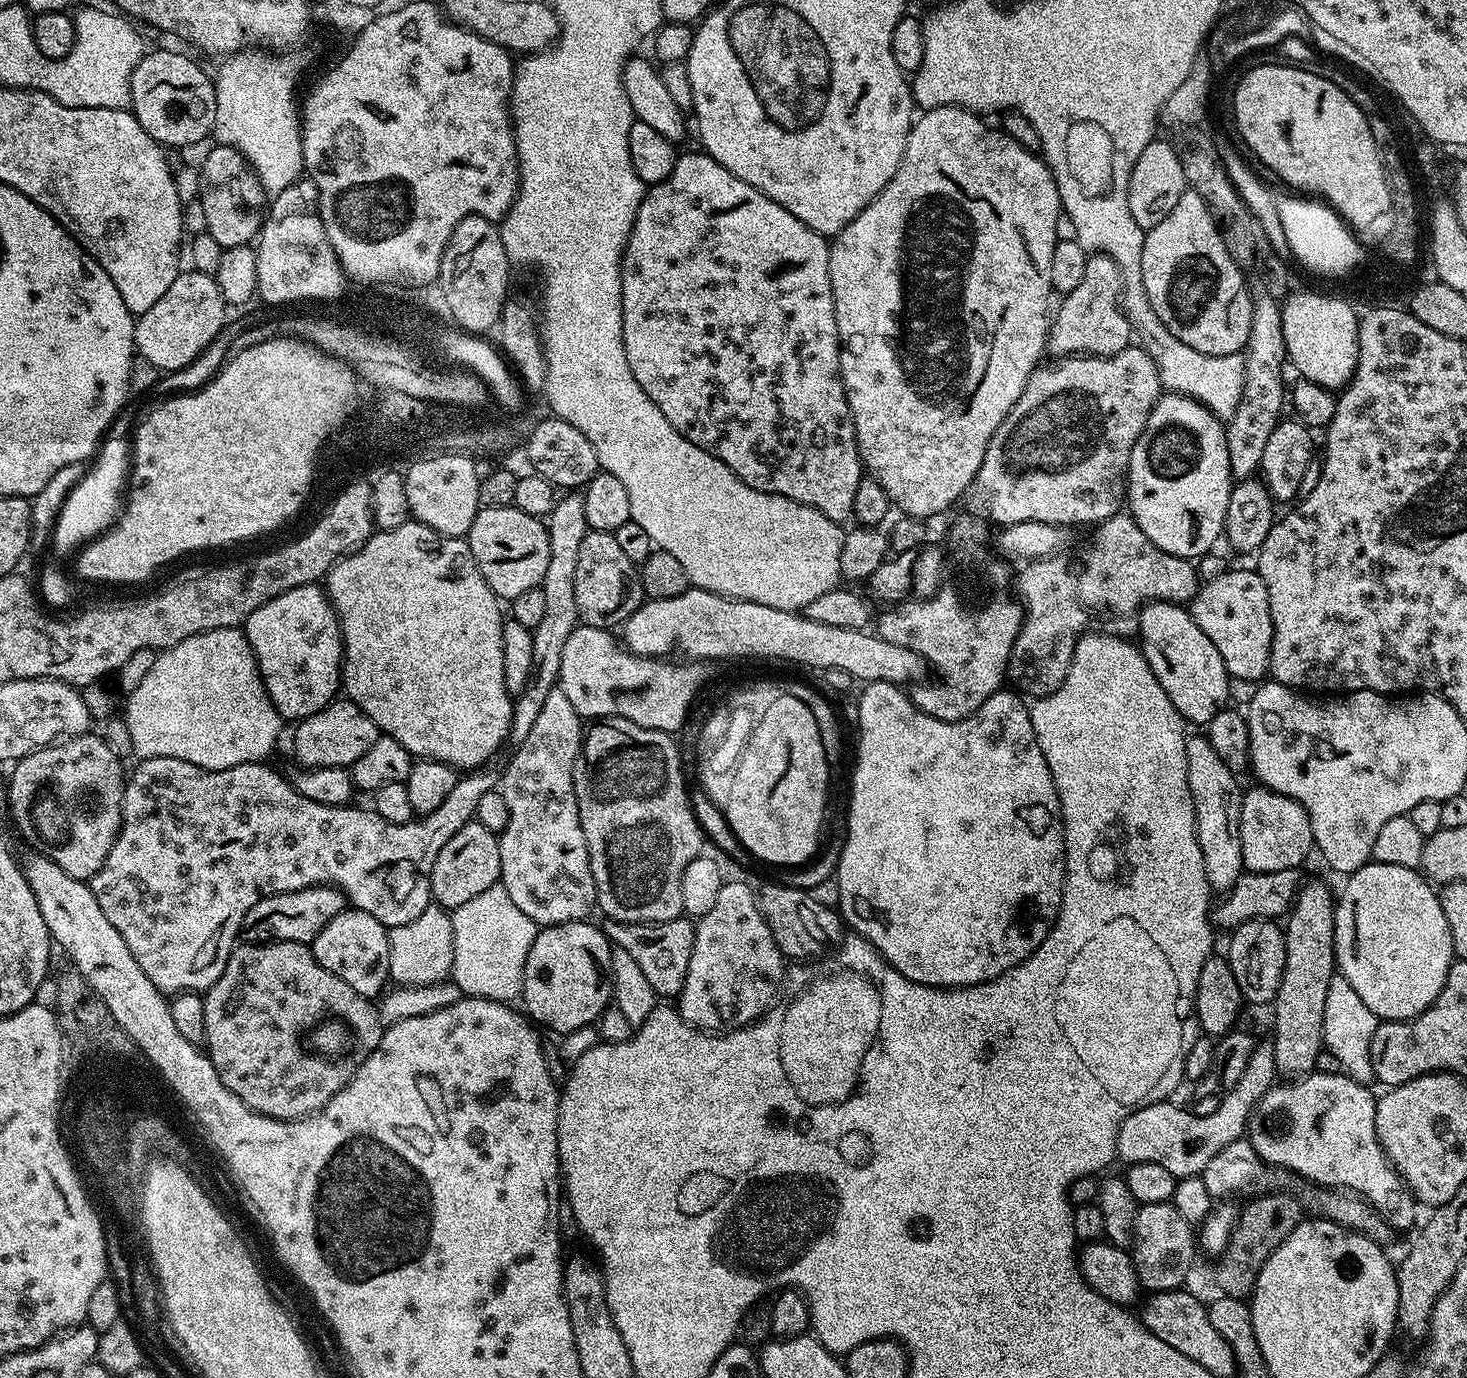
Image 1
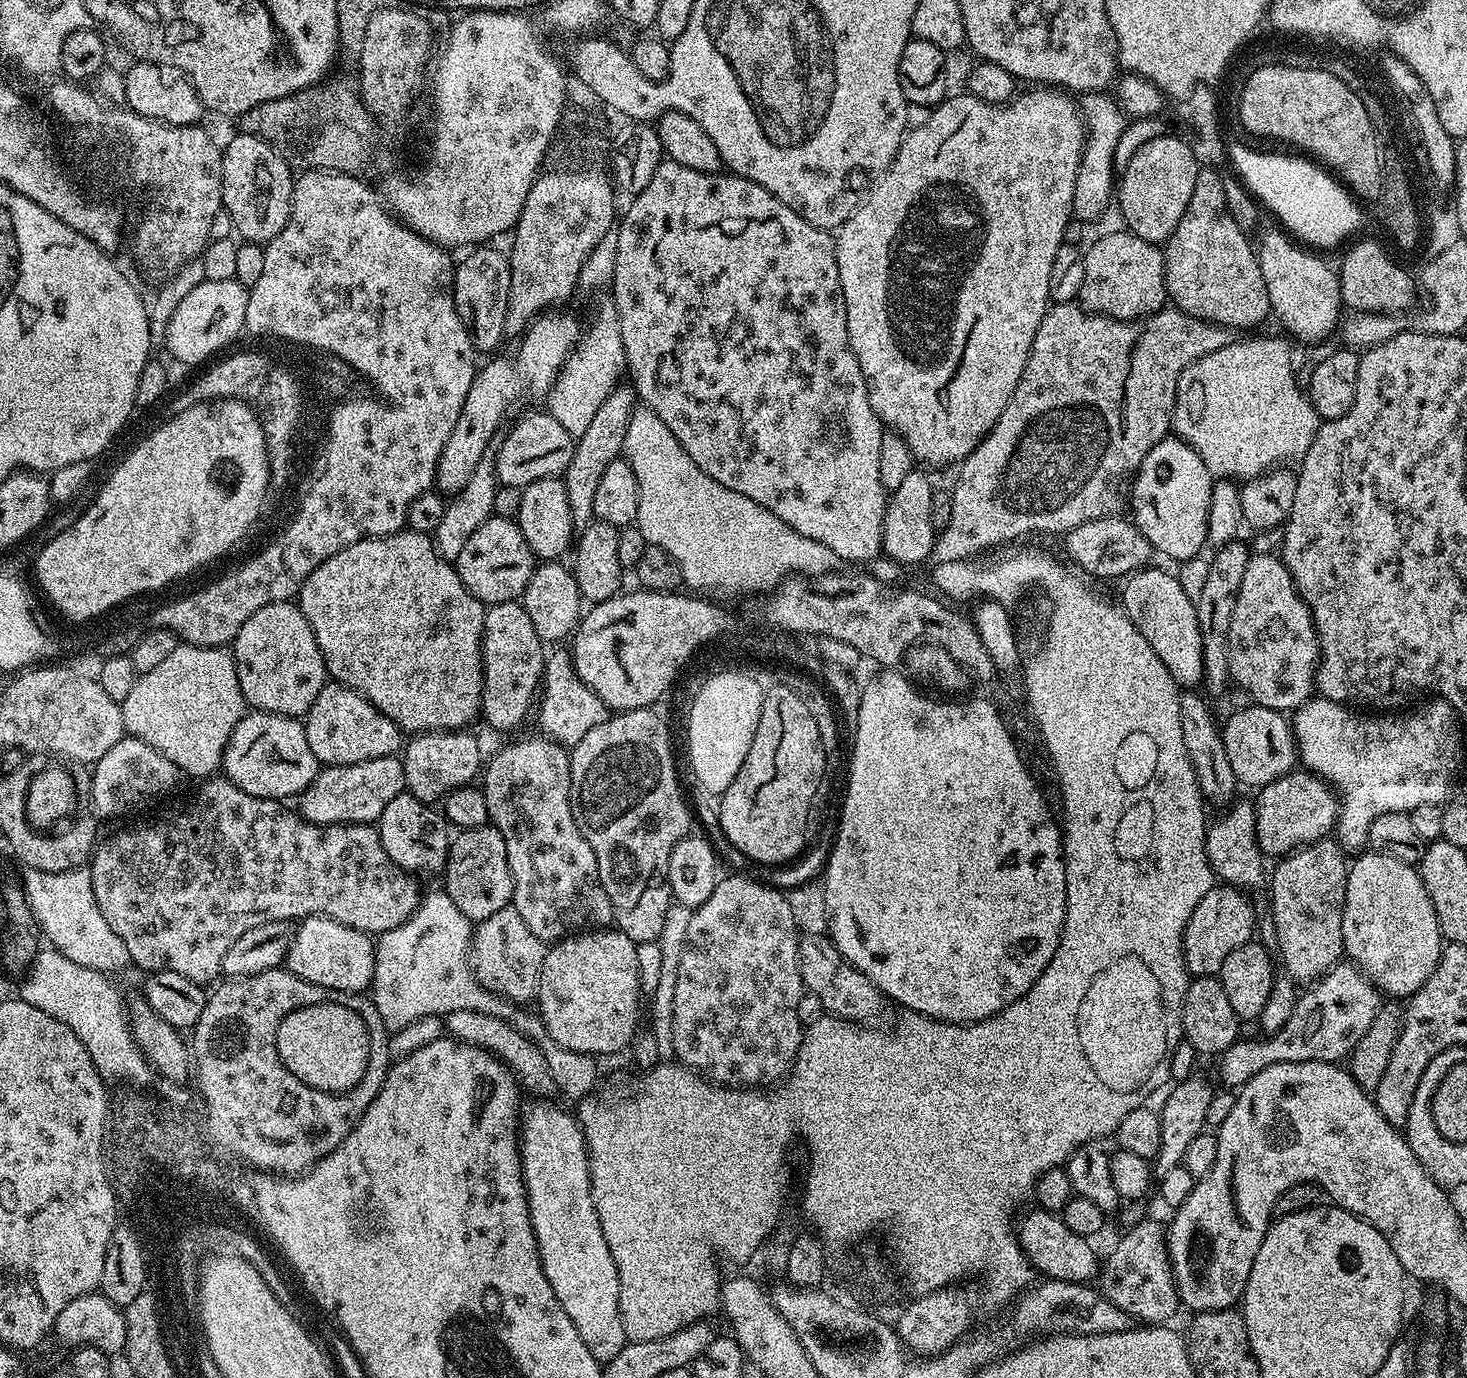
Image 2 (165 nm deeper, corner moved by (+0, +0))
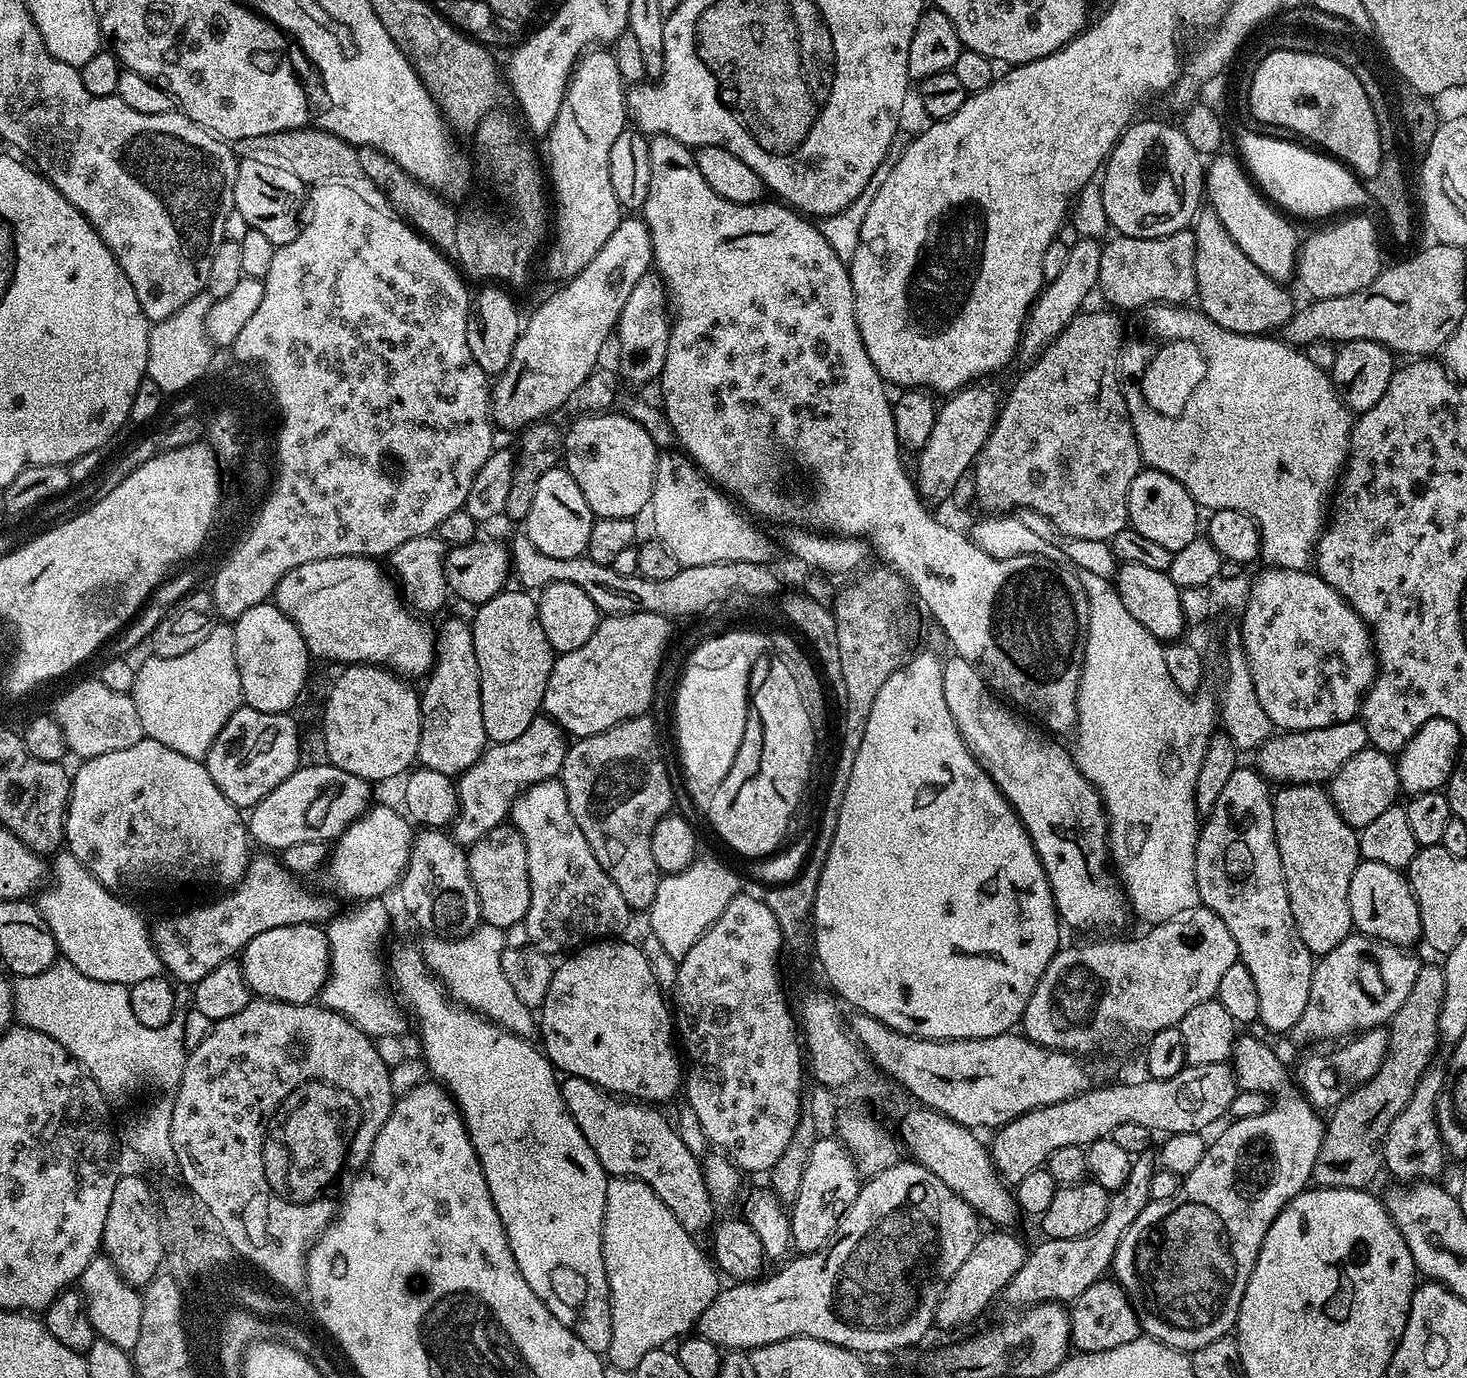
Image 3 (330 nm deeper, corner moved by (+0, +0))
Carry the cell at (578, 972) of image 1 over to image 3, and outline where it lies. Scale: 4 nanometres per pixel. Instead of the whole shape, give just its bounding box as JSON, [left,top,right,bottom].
[538,938,682,1106]

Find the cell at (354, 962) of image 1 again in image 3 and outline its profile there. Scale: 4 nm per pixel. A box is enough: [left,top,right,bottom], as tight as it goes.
[239,924,328,1004]

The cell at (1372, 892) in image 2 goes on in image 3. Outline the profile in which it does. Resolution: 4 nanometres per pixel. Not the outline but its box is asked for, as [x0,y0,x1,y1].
[1348,861,1421,946]

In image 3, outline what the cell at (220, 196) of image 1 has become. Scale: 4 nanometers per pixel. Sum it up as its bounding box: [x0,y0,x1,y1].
[234,160,306,246]

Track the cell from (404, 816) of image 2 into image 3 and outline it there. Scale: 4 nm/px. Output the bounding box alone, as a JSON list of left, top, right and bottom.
[399,828,481,938]

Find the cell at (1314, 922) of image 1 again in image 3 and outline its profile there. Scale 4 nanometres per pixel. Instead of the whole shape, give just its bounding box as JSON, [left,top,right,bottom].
[1272,784,1360,958]

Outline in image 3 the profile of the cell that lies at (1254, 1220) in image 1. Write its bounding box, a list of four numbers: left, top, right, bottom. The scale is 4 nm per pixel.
[1311,963,1446,1188]

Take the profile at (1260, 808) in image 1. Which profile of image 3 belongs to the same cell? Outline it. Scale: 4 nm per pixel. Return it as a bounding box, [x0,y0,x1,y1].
[1330,746,1402,830]

